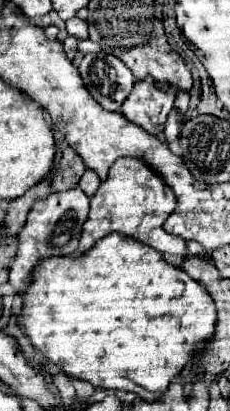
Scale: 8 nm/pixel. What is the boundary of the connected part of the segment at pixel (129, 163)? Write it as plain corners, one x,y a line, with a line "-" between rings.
122,158
116,160
114,166
110,168
108,180
100,184
98,192
90,200
90,214
86,224
82,226
82,236
80,236
80,246
78,254
88,252
100,238
120,232
126,234
134,240
140,240
142,244
152,246
154,250
166,254
166,256
176,256
176,258
188,258
188,248
186,242
180,240
178,236
170,236
162,224
170,216
170,212
176,208
174,192
152,172
146,168
142,160
136,158

